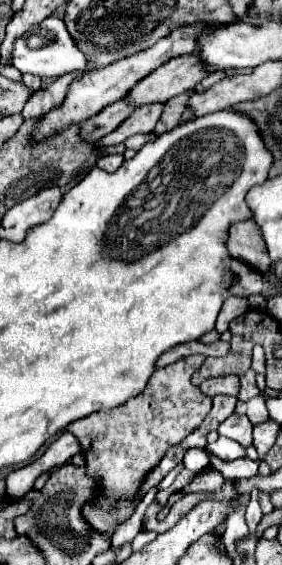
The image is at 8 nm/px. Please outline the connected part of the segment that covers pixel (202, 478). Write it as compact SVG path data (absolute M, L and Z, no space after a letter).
M207 467L207 469L203 469L201 473L197 473L195 475L195 479L187 485L187 487L183 487L181 491L177 491L177 493L173 493L171 497L169 497L169 501L167 501L167 505L159 511L159 519L165 519L167 517L167 513L169 513L169 509L171 509L171 505L175 503L175 501L179 501L183 495L187 495L187 493L197 493L197 491L209 491L209 493L217 493L217 491L221 491L223 489L223 483L225 483L225 479L223 479L223 475L217 471L217 469L213 469L213 467Z

